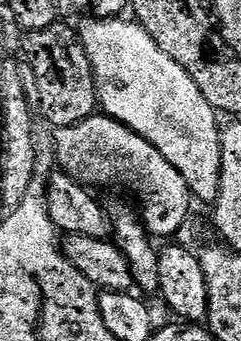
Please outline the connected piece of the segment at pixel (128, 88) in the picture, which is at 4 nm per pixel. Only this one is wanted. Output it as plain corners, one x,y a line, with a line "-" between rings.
122,19
95,22
81,36
95,70
96,87
101,89
99,103
102,111
147,139
183,175
196,201
218,201
223,190
223,138
217,109
207,101
205,94
201,94
197,82
189,78
187,71
166,56
138,23
123,23

